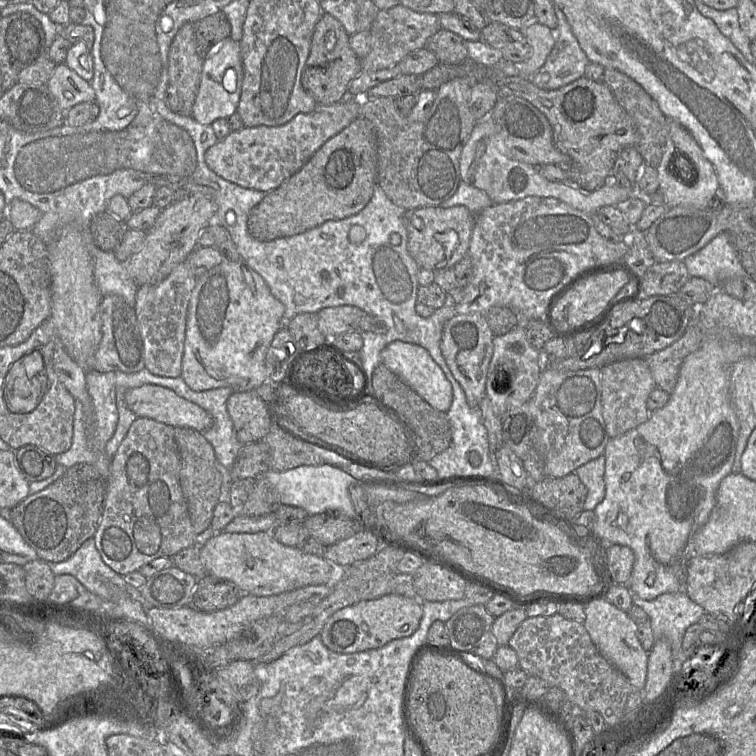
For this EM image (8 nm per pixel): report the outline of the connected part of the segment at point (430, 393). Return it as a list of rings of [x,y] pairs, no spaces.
[[[394,341],[381,351],[381,363],[408,384],[433,408],[441,412],[449,410],[453,399],[452,385],[425,348],[412,343]]]

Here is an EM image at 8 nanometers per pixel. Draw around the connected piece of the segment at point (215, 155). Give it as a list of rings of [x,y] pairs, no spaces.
[[[347,97],[335,104],[317,105],[313,111],[297,114],[281,126],[244,127],[241,130],[230,132],[224,139],[206,150],[205,162],[214,173],[229,182],[243,188],[264,193],[270,192],[299,171],[327,140],[360,117],[362,99],[363,97]]]

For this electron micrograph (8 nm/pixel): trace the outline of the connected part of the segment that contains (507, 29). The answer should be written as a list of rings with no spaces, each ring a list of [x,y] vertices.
[[[488,22],[481,30],[481,40],[501,52],[502,62],[519,63],[531,55],[531,46],[523,31],[505,24]]]

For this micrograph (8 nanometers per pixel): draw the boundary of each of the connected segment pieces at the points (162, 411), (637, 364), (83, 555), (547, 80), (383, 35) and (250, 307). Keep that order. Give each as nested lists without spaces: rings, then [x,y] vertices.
[[[146,384],[129,389],[125,399],[138,417],[173,428],[191,428],[203,433],[214,424],[214,418],[199,405],[157,385]]]
[[[626,358],[610,363],[601,368],[602,415],[610,438],[617,437],[646,422],[651,412],[647,407],[650,393],[657,387],[645,358]]]
[[[93,538],[86,540],[82,546],[67,560],[49,563],[52,572],[57,575],[74,576],[90,593],[103,599],[111,600],[111,586],[116,585],[144,605],[140,589],[127,584],[123,576],[114,572],[102,560]]]
[[[554,3],[553,7],[558,20],[556,43],[543,66],[530,79],[544,90],[556,90],[584,77],[590,62],[561,9]]]
[[[402,4],[378,11],[371,27],[371,50],[361,59],[361,69],[379,71],[396,66],[407,55],[426,46],[428,40],[441,29],[439,16],[415,12]]]
[[[224,260],[199,277],[192,293],[187,314],[182,374],[194,391],[228,387],[234,392],[254,391],[268,382],[266,354],[275,334],[284,325],[285,306],[273,296],[264,279],[243,261]]]

